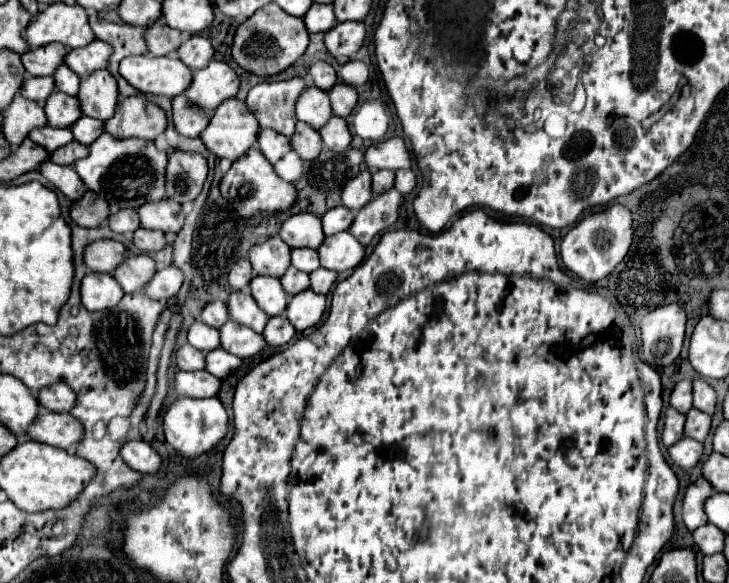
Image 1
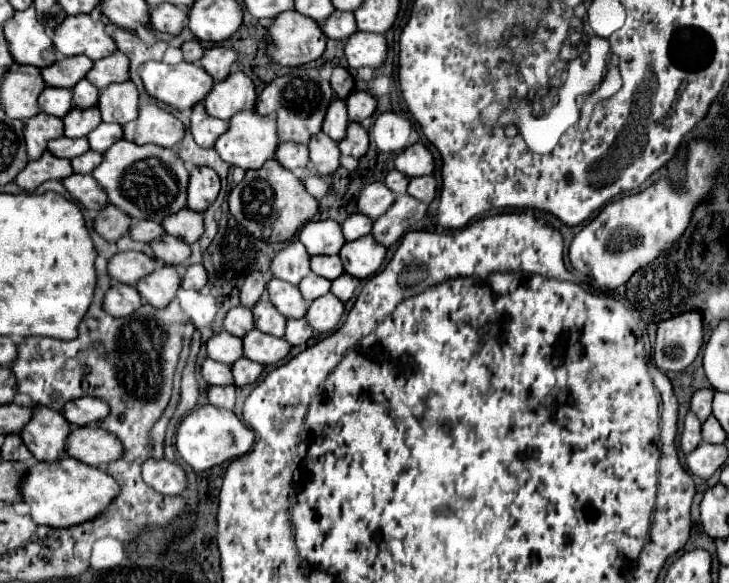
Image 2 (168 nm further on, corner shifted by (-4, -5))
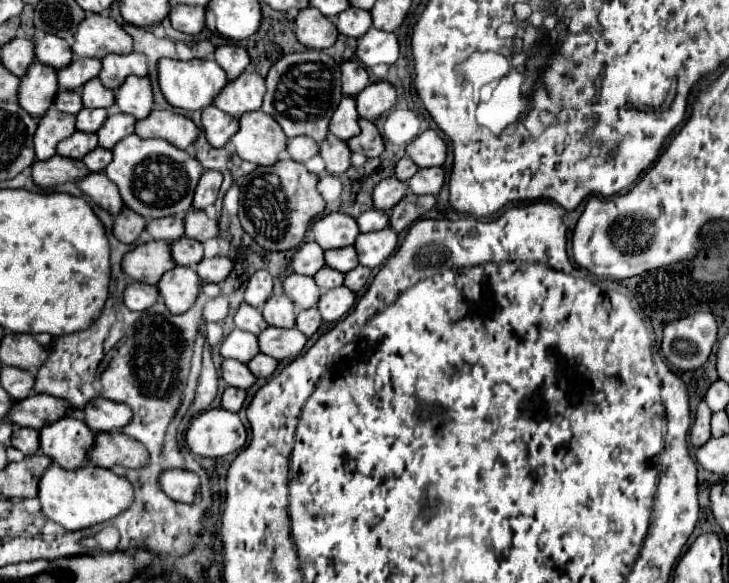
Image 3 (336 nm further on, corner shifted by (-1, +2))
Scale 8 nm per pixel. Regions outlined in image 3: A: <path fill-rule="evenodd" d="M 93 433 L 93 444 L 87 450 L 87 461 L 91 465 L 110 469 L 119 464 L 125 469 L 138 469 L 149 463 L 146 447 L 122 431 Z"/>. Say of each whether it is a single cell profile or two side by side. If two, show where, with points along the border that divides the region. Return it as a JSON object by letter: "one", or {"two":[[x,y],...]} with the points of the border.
{"A":"one"}

